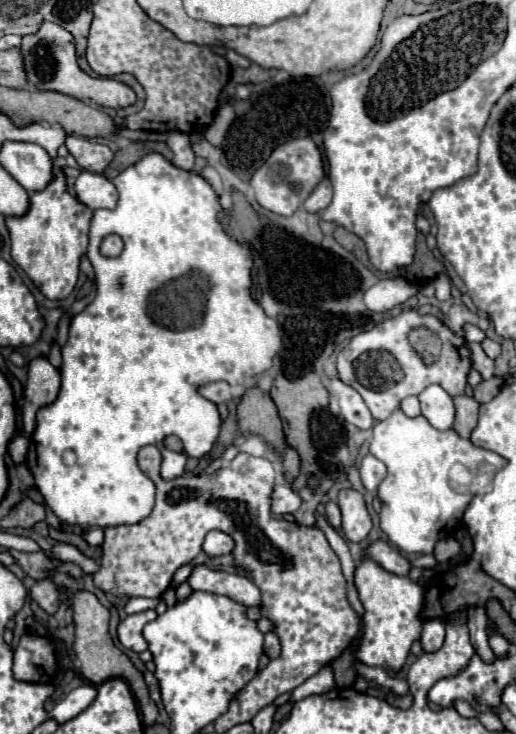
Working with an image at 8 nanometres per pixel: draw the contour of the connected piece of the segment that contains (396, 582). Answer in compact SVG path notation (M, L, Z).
M365 559L355 567L355 587L363 603L363 635L355 643L355 659L369 667L387 665L399 671L409 655L411 643L419 639L423 621L419 619L423 607L423 587L409 577L399 577L385 571L373 559Z

